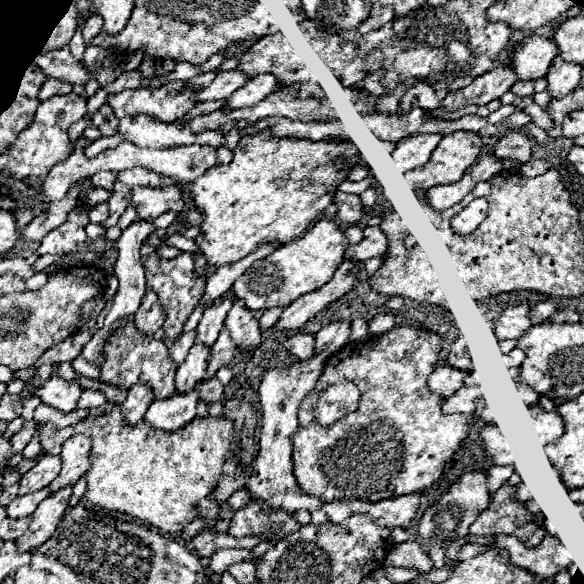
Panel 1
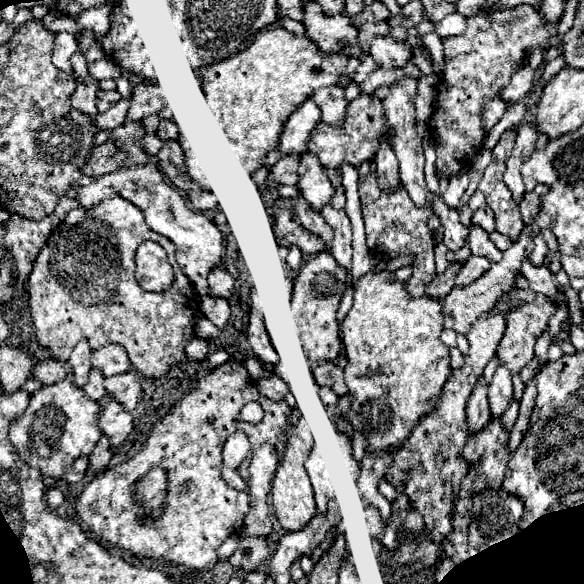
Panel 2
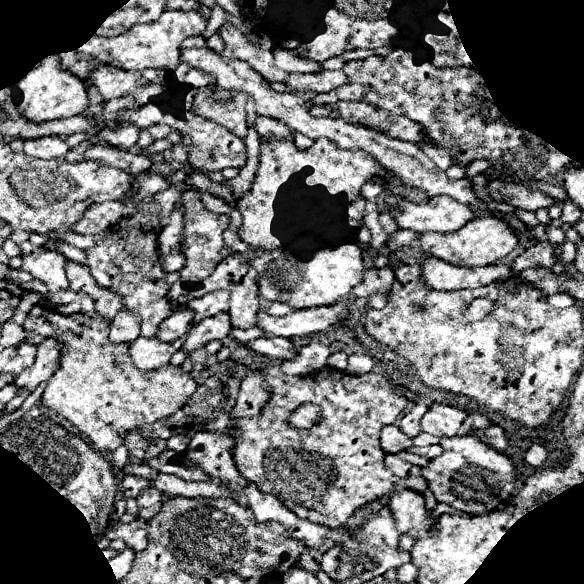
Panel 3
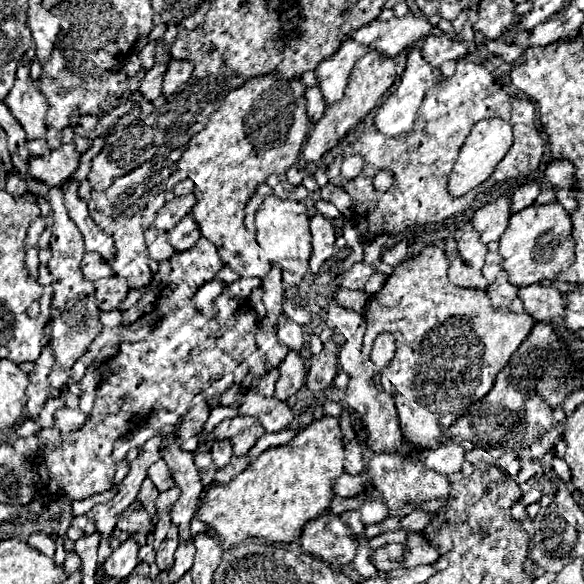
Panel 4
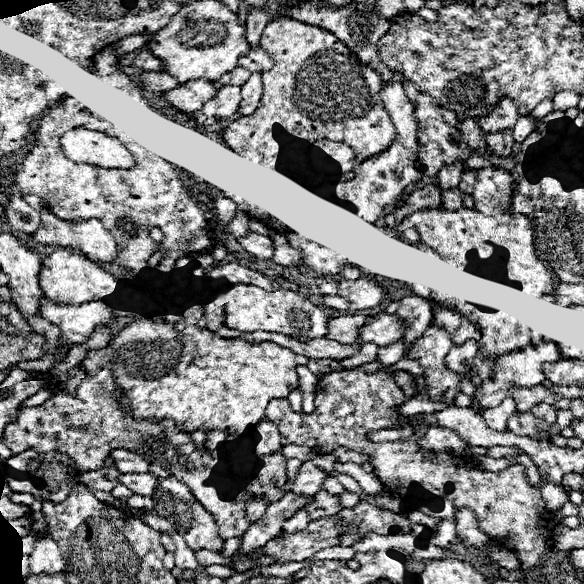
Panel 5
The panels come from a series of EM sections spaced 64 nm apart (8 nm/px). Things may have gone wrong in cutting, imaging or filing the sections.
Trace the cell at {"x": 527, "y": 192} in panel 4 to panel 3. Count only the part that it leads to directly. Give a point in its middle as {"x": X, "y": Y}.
{"x": 475, "y": 420}

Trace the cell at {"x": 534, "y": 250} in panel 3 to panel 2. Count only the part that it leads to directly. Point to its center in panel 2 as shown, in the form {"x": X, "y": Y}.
{"x": 251, "y": 551}

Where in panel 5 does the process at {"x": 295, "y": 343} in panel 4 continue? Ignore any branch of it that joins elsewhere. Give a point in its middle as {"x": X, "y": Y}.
{"x": 346, "y": 329}

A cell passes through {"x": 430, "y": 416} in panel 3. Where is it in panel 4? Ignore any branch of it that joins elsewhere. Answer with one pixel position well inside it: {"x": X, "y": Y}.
{"x": 491, "y": 219}

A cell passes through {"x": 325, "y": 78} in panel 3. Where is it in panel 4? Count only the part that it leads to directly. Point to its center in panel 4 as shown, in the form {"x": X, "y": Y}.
{"x": 150, "y": 89}

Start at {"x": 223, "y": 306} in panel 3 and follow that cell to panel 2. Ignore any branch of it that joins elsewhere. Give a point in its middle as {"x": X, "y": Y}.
{"x": 341, "y": 252}

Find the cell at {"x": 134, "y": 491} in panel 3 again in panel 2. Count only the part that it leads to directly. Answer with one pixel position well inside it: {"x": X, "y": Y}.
{"x": 114, "y": 118}

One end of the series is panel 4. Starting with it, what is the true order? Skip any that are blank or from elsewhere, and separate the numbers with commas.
4, 5, 2, 1, 3

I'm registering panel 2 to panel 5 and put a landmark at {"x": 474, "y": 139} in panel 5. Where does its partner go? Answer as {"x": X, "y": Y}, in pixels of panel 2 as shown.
{"x": 106, "y": 125}

